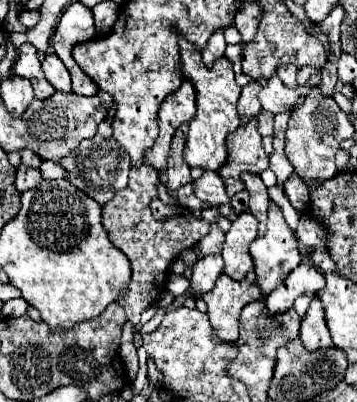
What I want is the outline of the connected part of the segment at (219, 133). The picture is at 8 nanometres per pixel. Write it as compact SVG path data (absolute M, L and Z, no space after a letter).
M187 40L179 42L181 46L181 70L185 78L195 84L197 90L197 116L189 122L189 134L185 144L185 162L191 168L203 168L217 172L227 160L225 138L239 126L237 100L241 96L241 86L237 86L233 78L233 68L227 58L221 58L213 64L213 68L205 68L201 62L201 52L193 48Z

